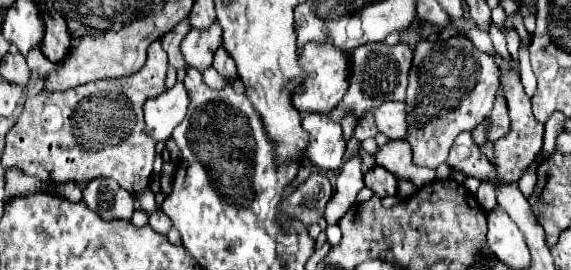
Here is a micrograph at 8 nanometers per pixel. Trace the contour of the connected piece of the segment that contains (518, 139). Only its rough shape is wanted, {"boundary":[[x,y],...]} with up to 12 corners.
{"boundary":[[488,33],[466,37],[502,69],[512,129],[494,143],[502,181],[518,181],[544,145],[518,69],[494,51]]}

